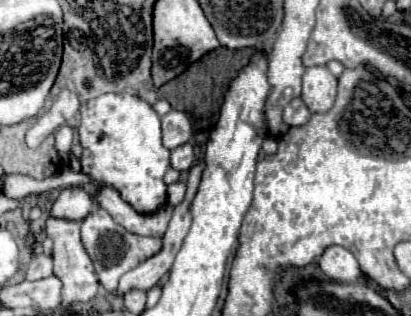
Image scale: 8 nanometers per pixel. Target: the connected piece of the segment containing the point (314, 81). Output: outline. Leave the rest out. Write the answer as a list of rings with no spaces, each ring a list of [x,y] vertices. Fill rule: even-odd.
[[[326,66],[306,68],[302,78],[302,100],[312,112],[326,112],[336,98],[336,76]]]

